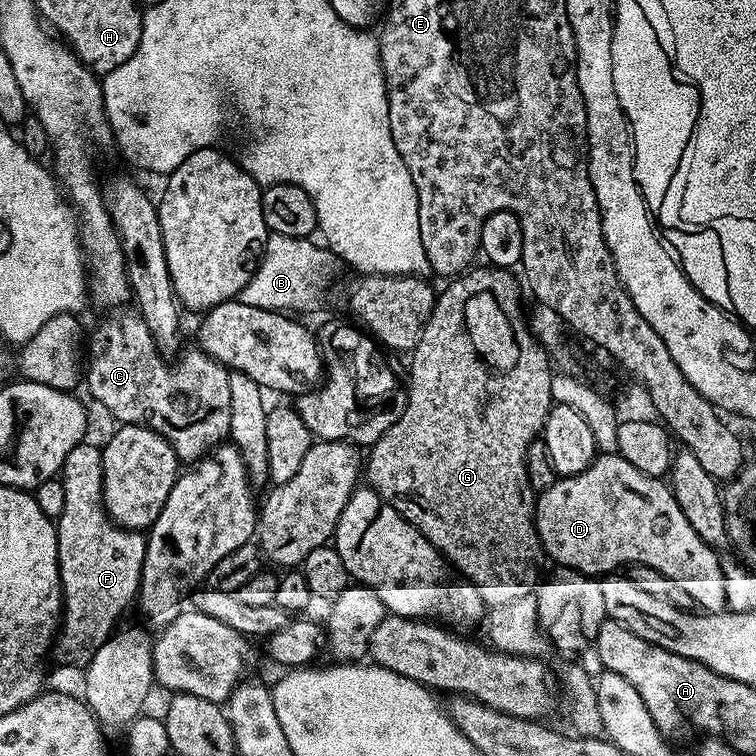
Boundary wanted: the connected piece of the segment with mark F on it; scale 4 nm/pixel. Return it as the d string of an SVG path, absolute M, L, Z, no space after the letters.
M85 442L83 444L79 444L78 446L74 446L74 450L70 450L70 454L66 454L66 462L64 463L64 467L62 469L62 479L64 482L64 489L66 490L66 503L62 506L62 514L55 521L56 526L56 537L58 538L58 562L60 563L60 595L62 597L62 615L60 618L60 626L56 634L56 639L50 649L51 655L54 657L56 655L56 660L60 664L80 664L79 666L87 665L89 660L94 658L94 654L101 646L104 645L105 642L113 635L112 632L116 628L116 623L120 620L120 615L123 614L124 611L127 610L128 607L133 607L134 601L137 599L138 593L140 591L140 579L142 578L142 566L144 565L144 555L146 554L146 546L148 545L145 533L140 530L129 530L127 528L122 528L117 526L114 521L112 521L112 517L108 515L107 510L104 509L104 479L102 478L102 458L100 457L100 448L97 445L92 445L91 442Z

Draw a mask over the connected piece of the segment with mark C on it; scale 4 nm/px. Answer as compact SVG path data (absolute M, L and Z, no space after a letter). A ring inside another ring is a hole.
M121 306L109 311L108 316L92 332L86 344L86 386L88 392L120 424L143 424L164 436L182 462L195 462L207 456L217 444L229 439L230 382L229 369L207 356L198 346L185 347L171 362L160 355L154 338L139 311L132 306Z

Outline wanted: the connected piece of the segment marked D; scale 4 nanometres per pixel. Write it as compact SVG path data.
M619 454L597 455L593 463L589 465L588 468L582 470L581 473L553 479L551 486L537 495L536 529L538 530L540 545L544 547L544 556L547 557L547 559L557 560L557 562L564 567L562 568L564 570L571 570L573 573L583 573L586 576L600 578L605 574L615 573L625 566L634 564L650 566L662 574L666 574L666 578L674 578L674 582L678 582L678 586L682 586L682 590L686 590L686 594L690 594L690 598L694 598L696 605L703 609L703 611L723 612L728 608L728 579L724 577L724 564L722 560L716 557L717 549L713 547L713 545L707 544L707 542L696 533L694 526L690 526L686 514L682 514L682 510L674 498L671 487L669 487L663 479L651 476L650 474L642 474L642 470L634 470L634 466L630 466L630 462L626 462L626 458L622 458Z

